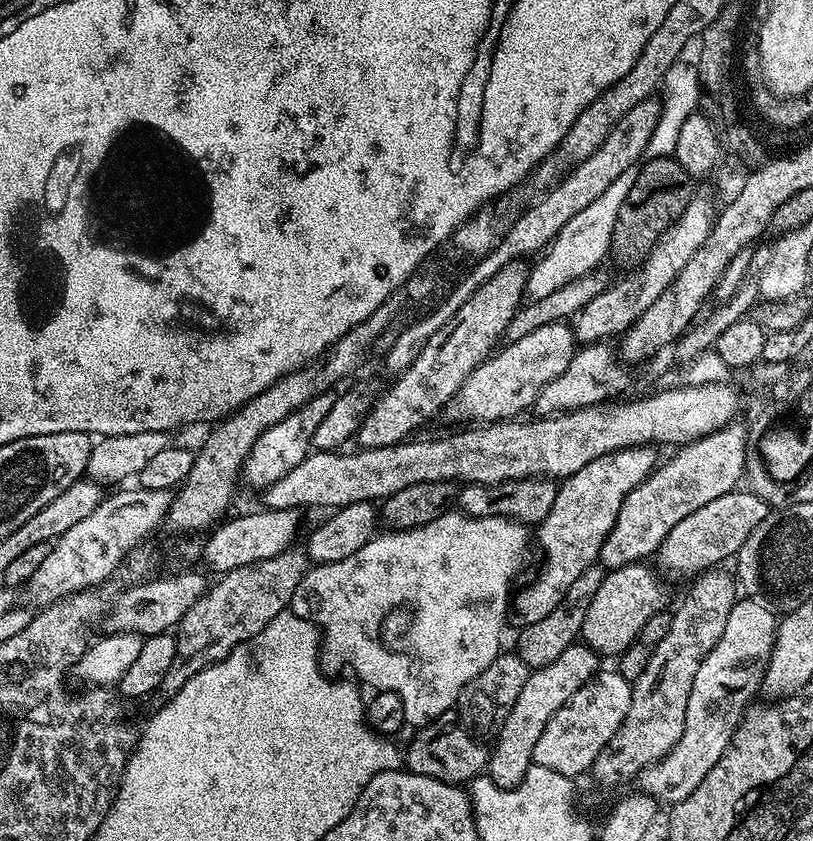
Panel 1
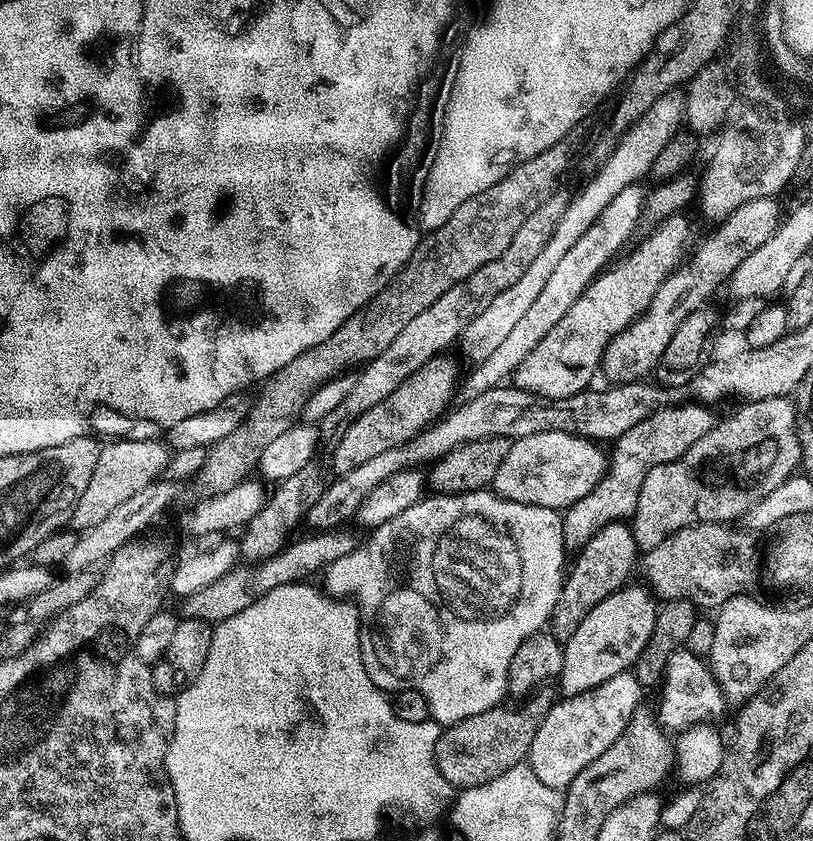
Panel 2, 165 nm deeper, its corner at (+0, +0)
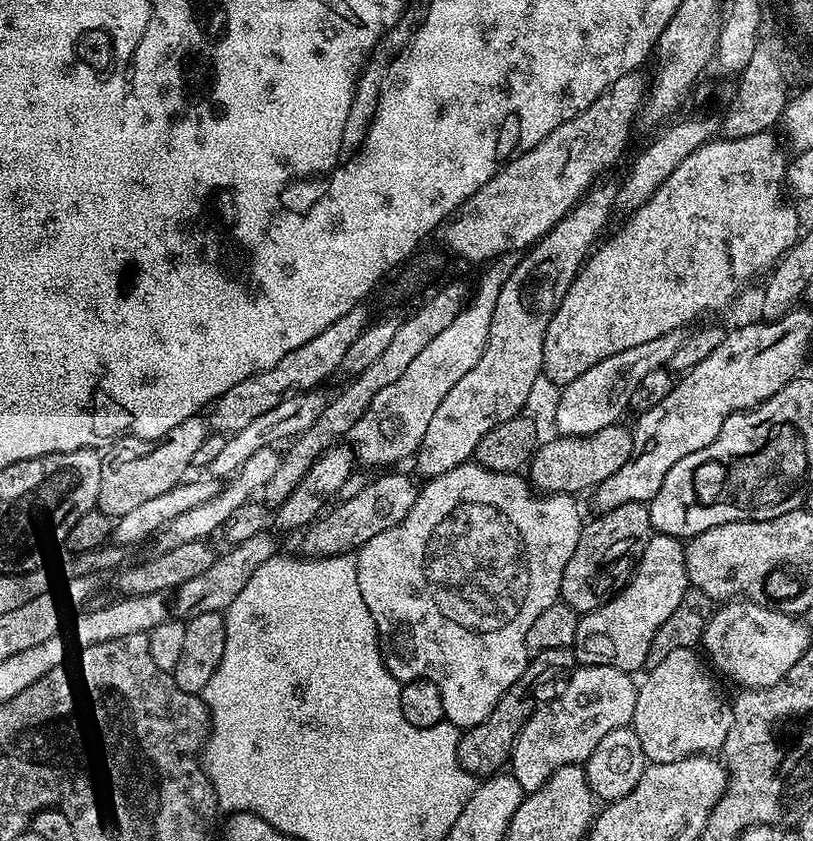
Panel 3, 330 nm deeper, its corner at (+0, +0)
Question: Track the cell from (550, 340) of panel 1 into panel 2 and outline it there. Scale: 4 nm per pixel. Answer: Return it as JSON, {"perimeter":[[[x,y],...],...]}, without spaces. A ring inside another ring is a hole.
{"perimeter":[[[680,214],[672,216],[656,231],[643,237],[639,241],[640,248],[634,249],[625,260],[619,259],[611,265],[610,270],[600,272],[570,306],[562,320],[516,368],[515,387],[536,396],[545,396],[547,400],[570,398],[585,391],[591,385],[588,383],[592,375],[597,375],[609,340],[613,340],[648,309],[664,277],[669,276],[681,263],[685,255],[684,239],[688,236],[688,224],[684,218]]]}

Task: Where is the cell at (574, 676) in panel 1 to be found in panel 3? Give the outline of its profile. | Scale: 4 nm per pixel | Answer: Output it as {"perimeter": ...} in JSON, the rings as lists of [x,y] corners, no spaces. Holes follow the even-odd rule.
{"perimeter":[[[654,534],[648,539],[646,550],[640,556],[640,561],[637,562],[631,580],[605,604],[580,616],[574,647],[576,659],[581,665],[614,666],[629,674],[635,673],[635,668],[643,669],[645,667],[646,654],[650,654],[650,642],[654,642],[654,634],[658,630],[658,626],[662,626],[662,622],[666,622],[666,618],[670,618],[671,612],[678,607],[678,602],[682,602],[682,594],[686,594],[690,587],[684,550],[685,545],[678,536]]]}

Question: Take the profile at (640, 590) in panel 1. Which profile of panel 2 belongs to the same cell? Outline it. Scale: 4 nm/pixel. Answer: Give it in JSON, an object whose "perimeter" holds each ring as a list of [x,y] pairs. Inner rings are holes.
{"perimeter":[[[724,522],[697,524],[658,542],[642,556],[647,587],[661,601],[688,600],[700,610],[716,610],[730,598],[745,595],[758,580],[758,548],[756,552],[747,531],[734,532],[730,528]]]}

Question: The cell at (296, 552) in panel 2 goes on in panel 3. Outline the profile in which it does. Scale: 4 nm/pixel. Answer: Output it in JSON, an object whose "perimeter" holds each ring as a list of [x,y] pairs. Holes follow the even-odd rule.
{"perimeter":[[[388,470],[385,476],[369,482],[360,488],[349,500],[344,500],[336,509],[325,511],[323,515],[308,525],[300,544],[304,547],[303,555],[308,558],[318,556],[342,556],[359,550],[370,538],[382,534],[382,530],[390,530],[390,526],[398,526],[410,514],[418,495],[417,485],[412,485],[408,476],[400,472]]]}

